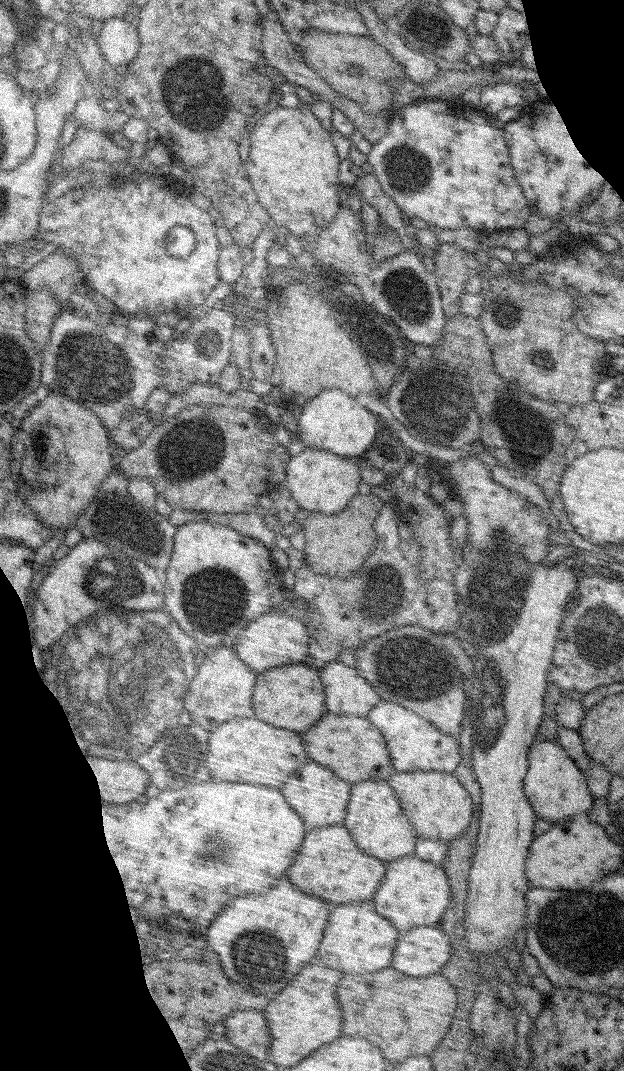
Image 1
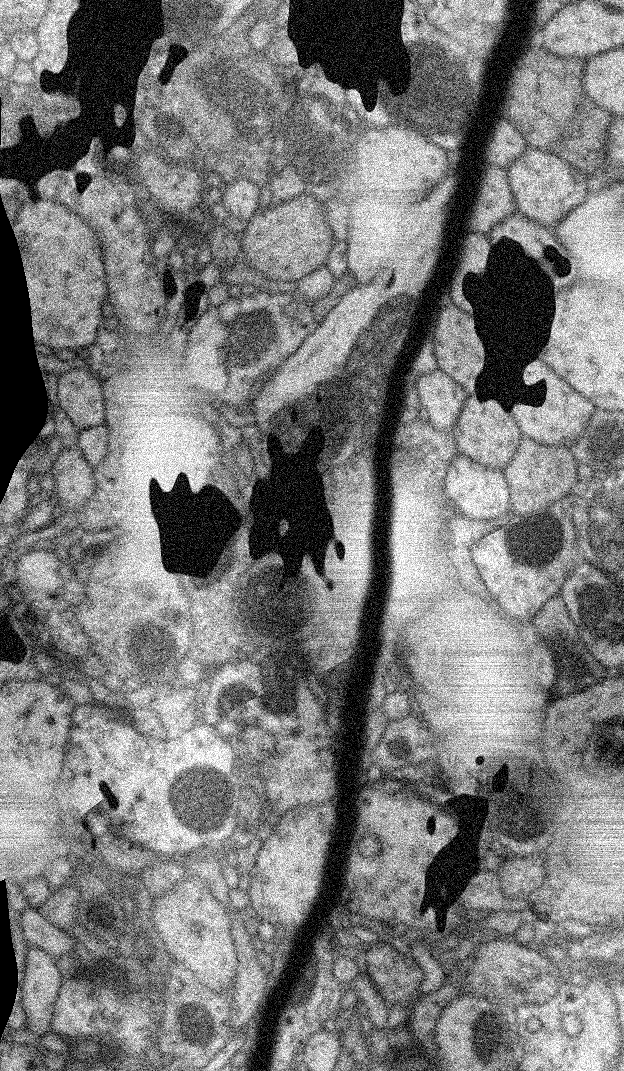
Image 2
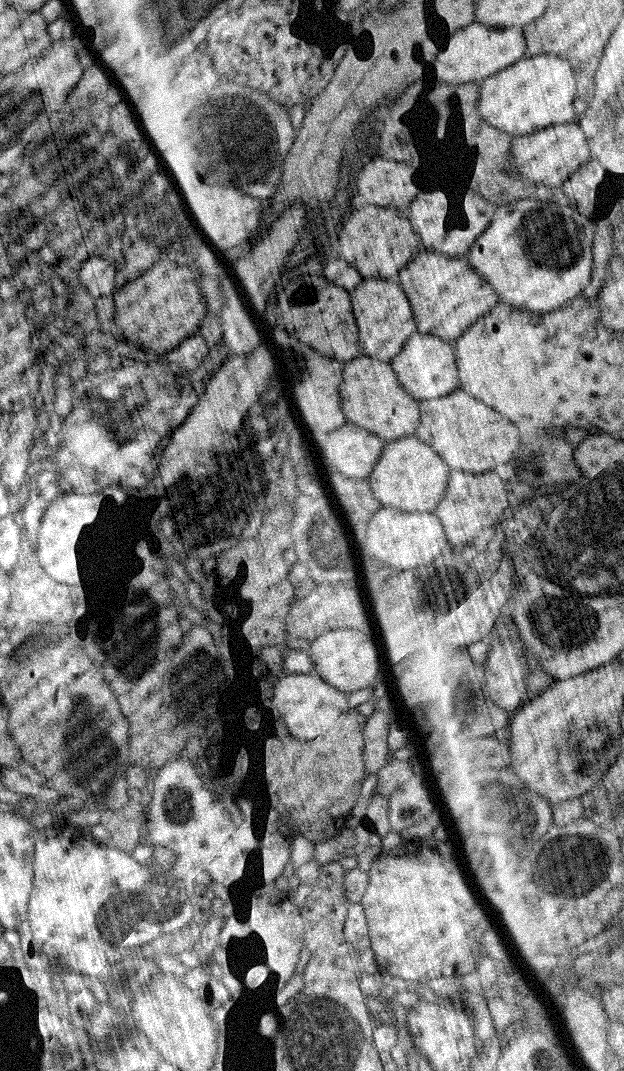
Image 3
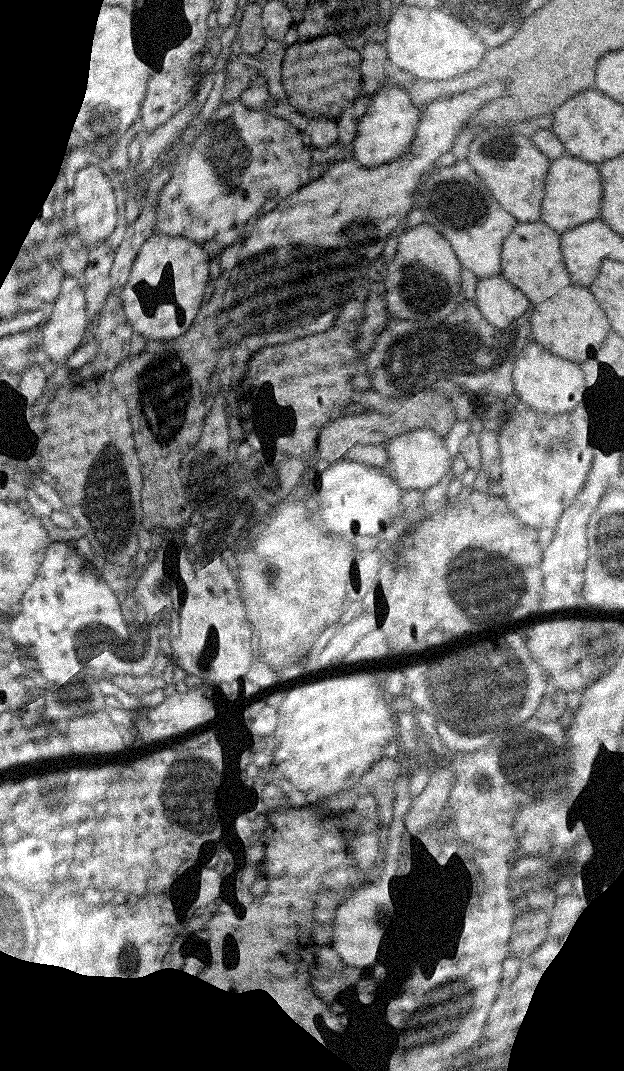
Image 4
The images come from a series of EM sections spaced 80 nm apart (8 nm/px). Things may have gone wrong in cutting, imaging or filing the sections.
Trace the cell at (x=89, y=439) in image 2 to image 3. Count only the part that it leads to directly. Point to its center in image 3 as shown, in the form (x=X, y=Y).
(x=5, y=537)

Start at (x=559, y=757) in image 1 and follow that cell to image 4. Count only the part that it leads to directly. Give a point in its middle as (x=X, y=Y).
(x=387, y=128)

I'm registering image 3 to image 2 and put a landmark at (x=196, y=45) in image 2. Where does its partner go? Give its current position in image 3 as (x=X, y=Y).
(x=36, y=130)

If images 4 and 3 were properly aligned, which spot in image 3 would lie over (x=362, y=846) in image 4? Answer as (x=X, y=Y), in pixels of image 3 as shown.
(x=497, y=1002)

